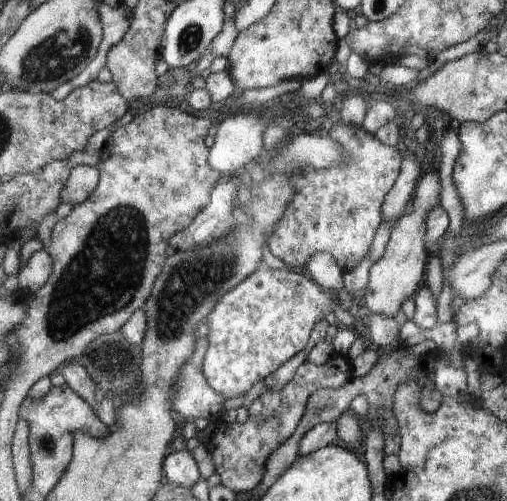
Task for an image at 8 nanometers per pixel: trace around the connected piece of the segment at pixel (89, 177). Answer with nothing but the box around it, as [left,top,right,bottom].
[60,164,99,206]

